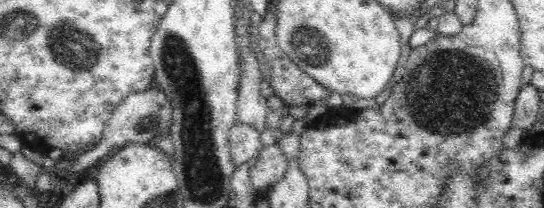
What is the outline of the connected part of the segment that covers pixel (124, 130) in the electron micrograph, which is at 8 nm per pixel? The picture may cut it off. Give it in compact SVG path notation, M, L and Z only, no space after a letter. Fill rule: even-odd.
M154 85L149 90L131 93L113 111L103 131L102 139L79 157L77 162L71 166L71 172L79 172L79 170L93 166L95 162L99 162L107 154L127 145L127 142L140 142L147 145L153 138L162 137L164 134L169 135L171 125L172 106L170 106L166 94L162 92L160 87Z

